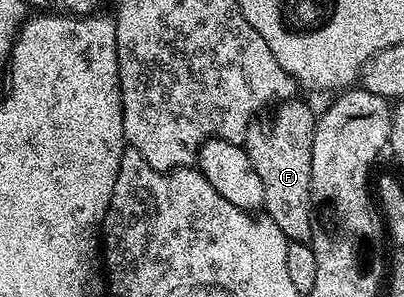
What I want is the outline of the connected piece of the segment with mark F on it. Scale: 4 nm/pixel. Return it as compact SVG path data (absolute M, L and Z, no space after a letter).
M285 99L276 106L277 114L273 117L273 126L269 133L257 133L246 136L243 141L243 148L251 159L251 167L259 174L259 180L263 183L263 195L265 203L263 206L264 216L269 217L279 231L289 241L308 242L313 236L313 219L315 208L313 196L311 195L311 147L313 129L317 125L318 118L312 113L303 102L298 99Z

